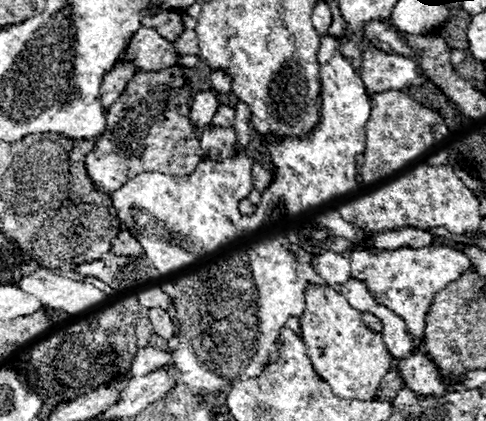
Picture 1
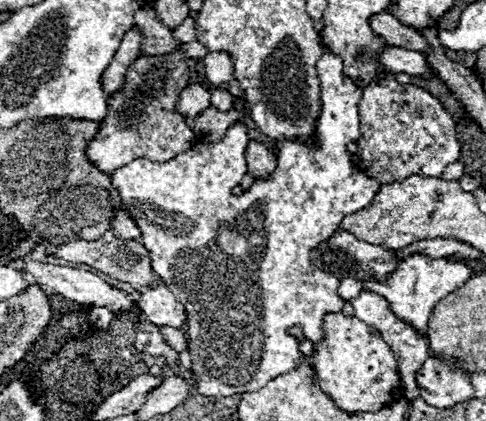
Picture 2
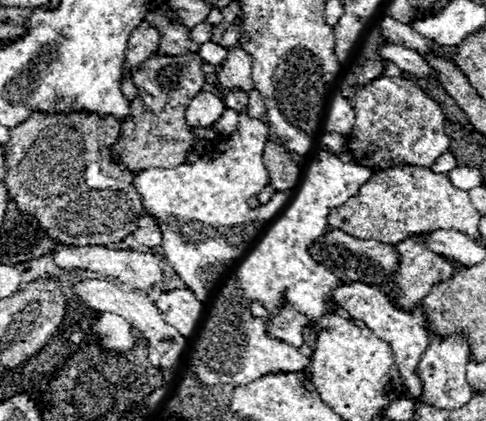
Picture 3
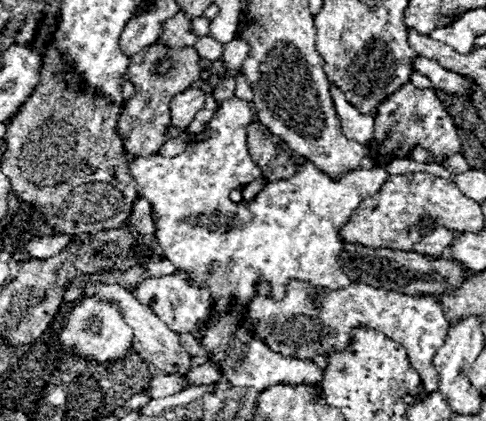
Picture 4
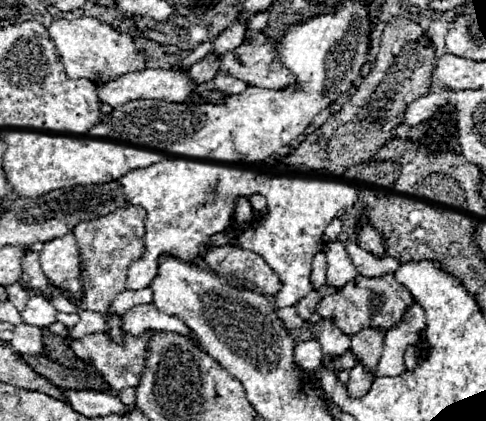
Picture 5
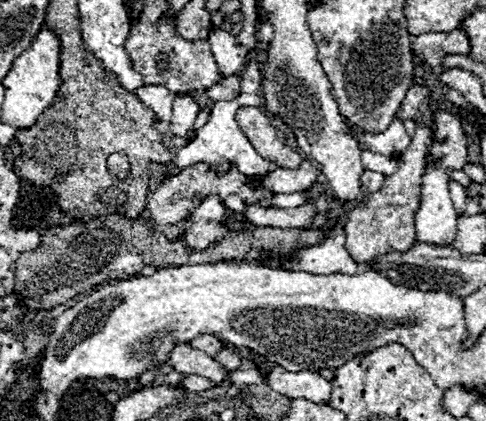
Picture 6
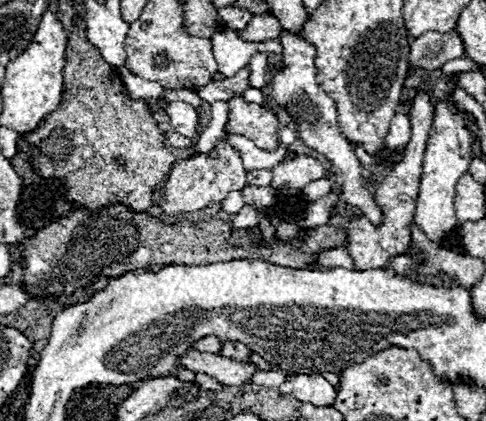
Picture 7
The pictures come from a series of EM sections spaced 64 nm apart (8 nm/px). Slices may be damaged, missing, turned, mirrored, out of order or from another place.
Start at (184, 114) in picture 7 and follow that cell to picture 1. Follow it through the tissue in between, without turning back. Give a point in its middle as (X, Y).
(205, 106)

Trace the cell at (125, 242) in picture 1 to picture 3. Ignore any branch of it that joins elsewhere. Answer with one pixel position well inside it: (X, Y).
(148, 234)

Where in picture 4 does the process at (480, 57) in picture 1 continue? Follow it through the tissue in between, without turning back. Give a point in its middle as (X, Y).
(460, 35)

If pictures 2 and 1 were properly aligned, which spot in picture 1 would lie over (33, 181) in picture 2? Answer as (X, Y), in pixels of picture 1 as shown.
(40, 195)

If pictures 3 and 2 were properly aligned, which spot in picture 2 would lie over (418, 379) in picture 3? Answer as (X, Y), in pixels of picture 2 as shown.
(425, 383)

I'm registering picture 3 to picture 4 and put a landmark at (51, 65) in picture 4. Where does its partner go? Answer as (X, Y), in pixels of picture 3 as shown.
(59, 69)

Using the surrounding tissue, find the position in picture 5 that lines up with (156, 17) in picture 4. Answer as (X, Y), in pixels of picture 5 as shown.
(399, 343)

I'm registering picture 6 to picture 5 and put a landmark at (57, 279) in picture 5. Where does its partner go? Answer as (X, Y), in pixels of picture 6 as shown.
(446, 211)

